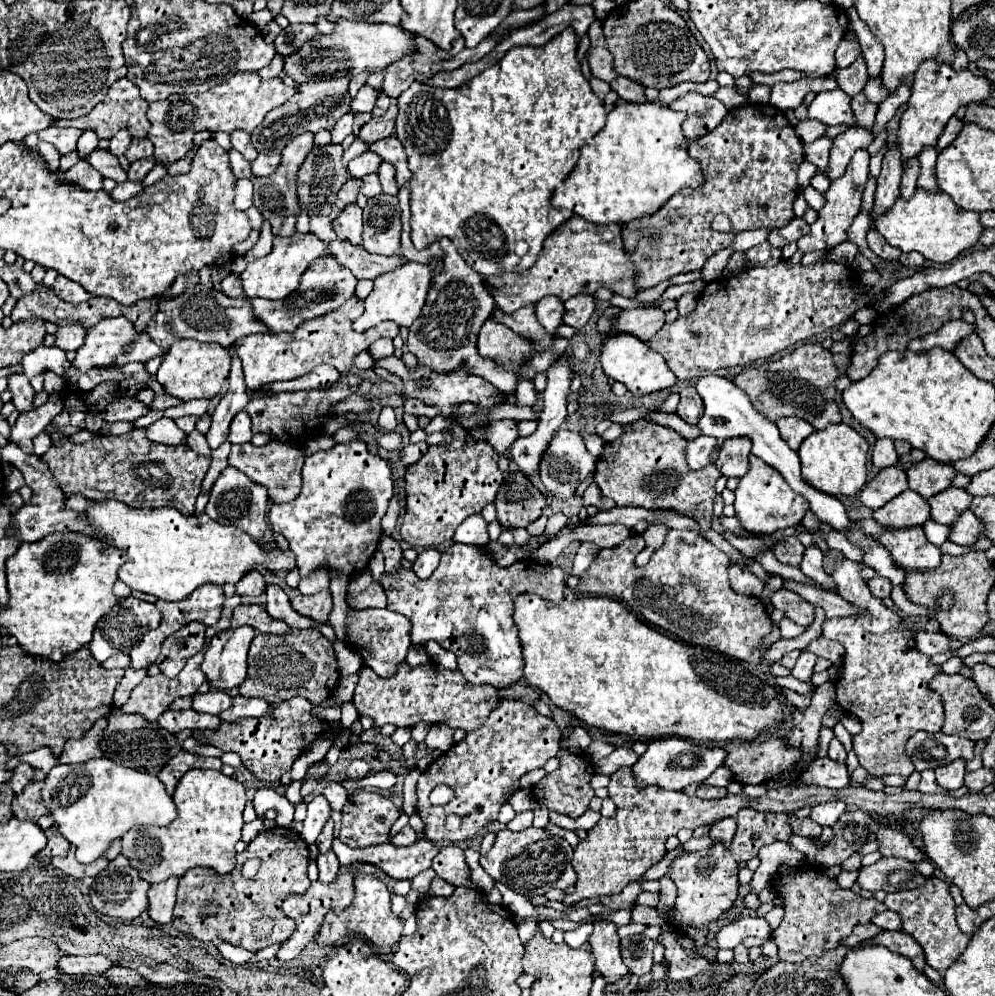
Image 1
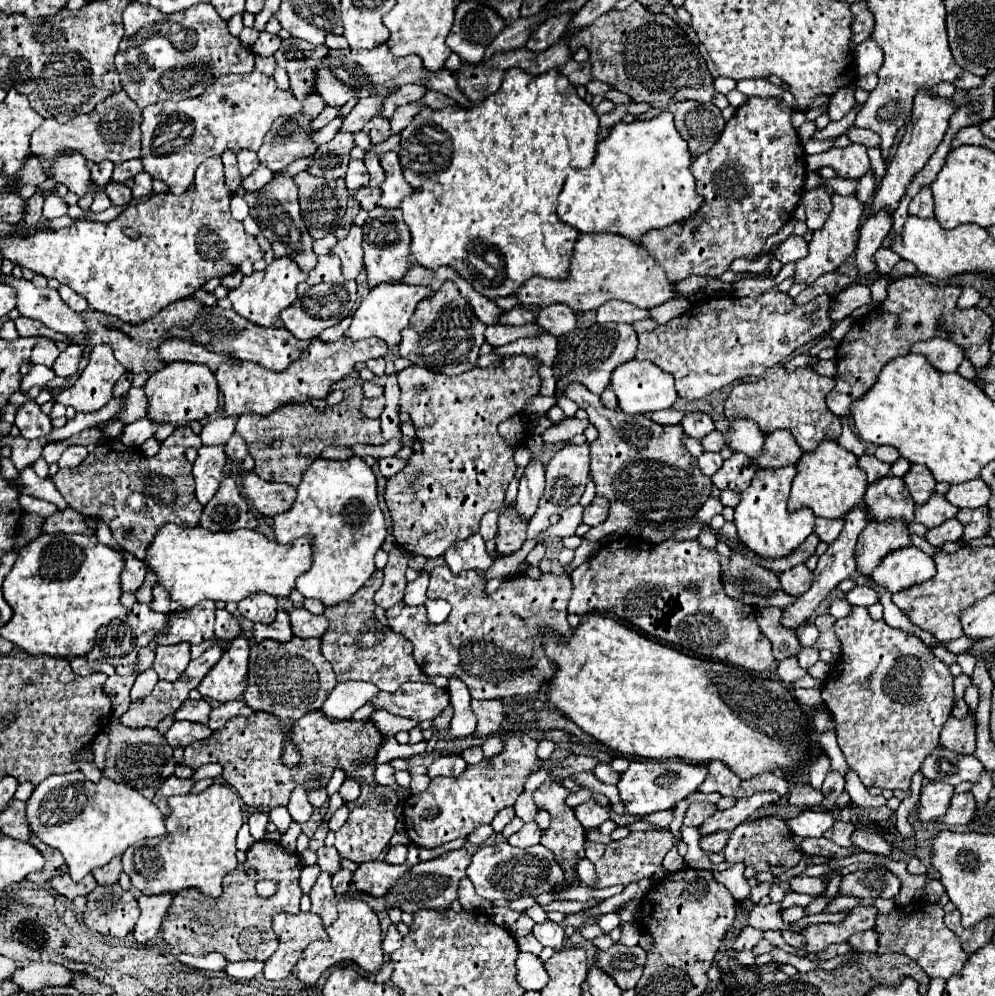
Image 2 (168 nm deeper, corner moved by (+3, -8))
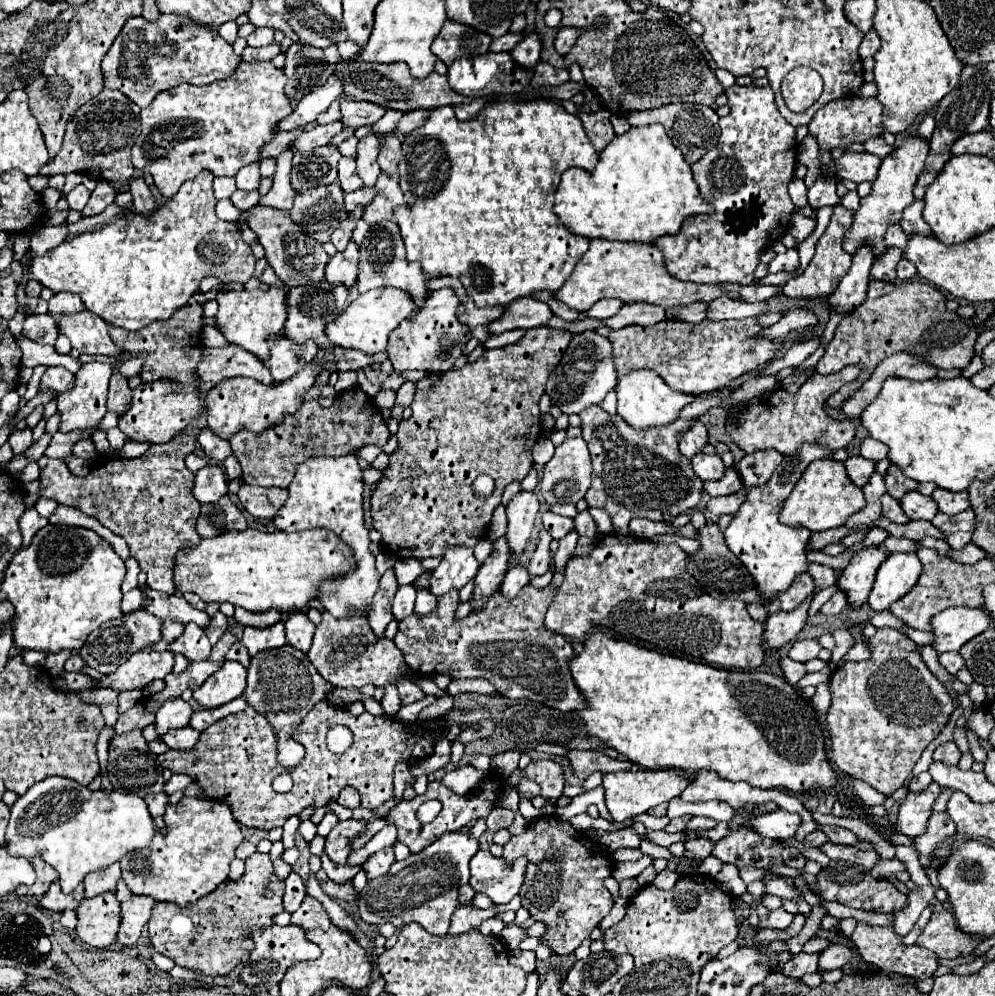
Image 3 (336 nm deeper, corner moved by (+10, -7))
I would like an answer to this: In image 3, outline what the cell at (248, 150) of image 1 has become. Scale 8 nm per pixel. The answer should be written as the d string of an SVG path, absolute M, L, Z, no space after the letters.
M248 163L248 165L244 165L244 167L236 173L236 183L238 183L238 189L244 189L244 191L258 189L258 183L260 183L258 163Z

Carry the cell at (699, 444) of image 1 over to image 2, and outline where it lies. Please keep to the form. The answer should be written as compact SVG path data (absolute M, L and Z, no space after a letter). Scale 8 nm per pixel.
M703 452L699 458L697 458L697 462L699 462L699 468L701 468L701 472L705 474L705 476L713 476L721 466L723 466L723 458L721 458L721 454L715 454L715 452Z

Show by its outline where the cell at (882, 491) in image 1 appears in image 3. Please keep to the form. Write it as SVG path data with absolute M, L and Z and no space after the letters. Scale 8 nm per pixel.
M884 493L882 497L882 517L892 521L892 523L908 523L908 515L900 507L900 501L894 499L890 493Z

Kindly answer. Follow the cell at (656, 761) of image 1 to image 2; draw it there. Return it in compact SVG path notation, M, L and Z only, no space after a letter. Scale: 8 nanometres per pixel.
M633 760L617 782L619 798L625 806L625 814L647 816L659 810L673 808L679 800L687 798L705 780L707 768L687 764L683 760Z

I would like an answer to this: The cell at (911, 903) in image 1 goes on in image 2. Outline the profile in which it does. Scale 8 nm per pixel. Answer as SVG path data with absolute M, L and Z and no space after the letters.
M919 900L909 906L897 906L891 914L879 914L875 922L875 932L879 934L879 950L881 954L905 954L915 960L929 978L949 978L957 974L969 956L963 952L959 938L951 934L951 930L943 924L943 908L939 904L931 904L927 900Z

